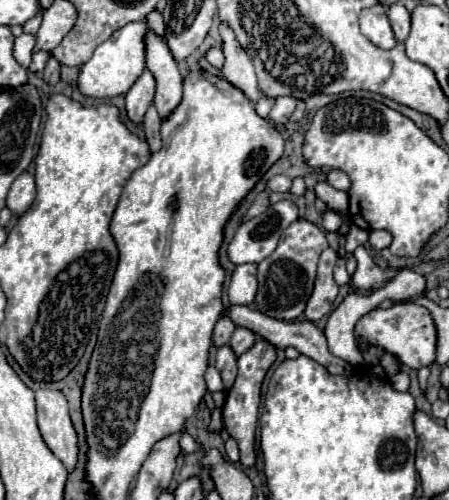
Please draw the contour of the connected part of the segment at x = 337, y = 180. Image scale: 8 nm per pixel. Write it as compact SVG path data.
M331 170L331 172L327 174L327 182L329 182L333 188L343 190L343 192L349 192L349 188L351 188L349 176L347 176L345 172L341 172L341 170Z

